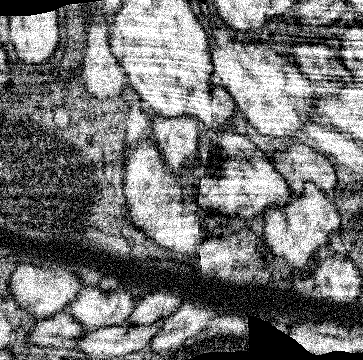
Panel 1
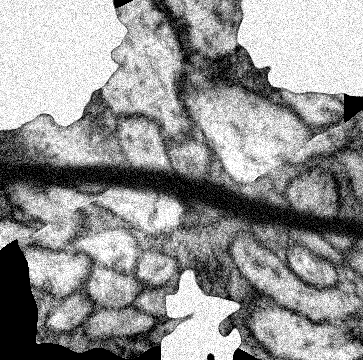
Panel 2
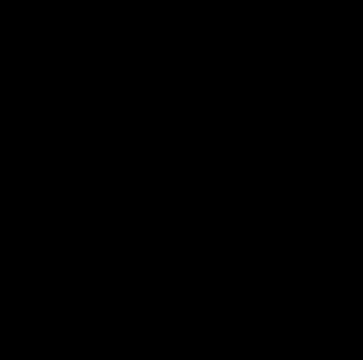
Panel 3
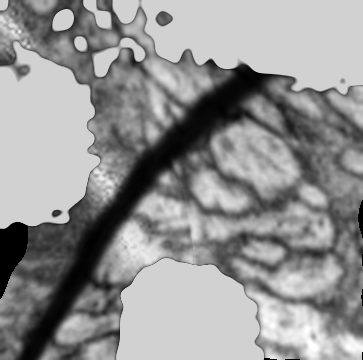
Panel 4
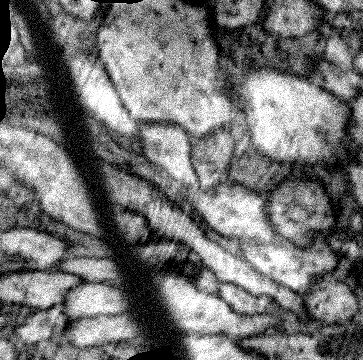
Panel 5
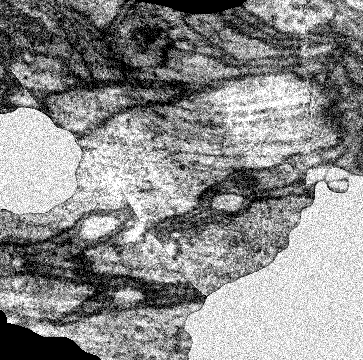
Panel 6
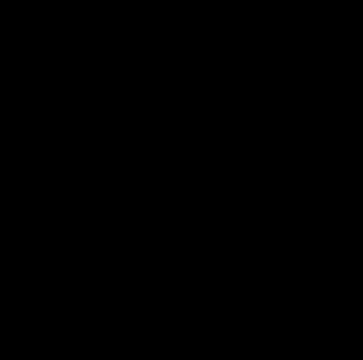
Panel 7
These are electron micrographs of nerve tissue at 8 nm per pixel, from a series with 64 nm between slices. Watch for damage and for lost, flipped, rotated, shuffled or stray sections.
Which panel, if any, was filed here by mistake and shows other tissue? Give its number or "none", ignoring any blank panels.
6

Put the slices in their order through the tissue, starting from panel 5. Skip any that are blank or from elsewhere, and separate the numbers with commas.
5, 2, 1, 4

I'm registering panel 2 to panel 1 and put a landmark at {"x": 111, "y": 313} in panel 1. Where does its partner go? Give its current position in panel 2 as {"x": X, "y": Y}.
{"x": 135, "y": 288}

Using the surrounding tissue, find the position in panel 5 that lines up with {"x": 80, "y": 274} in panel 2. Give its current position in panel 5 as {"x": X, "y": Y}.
{"x": 79, "y": 287}

